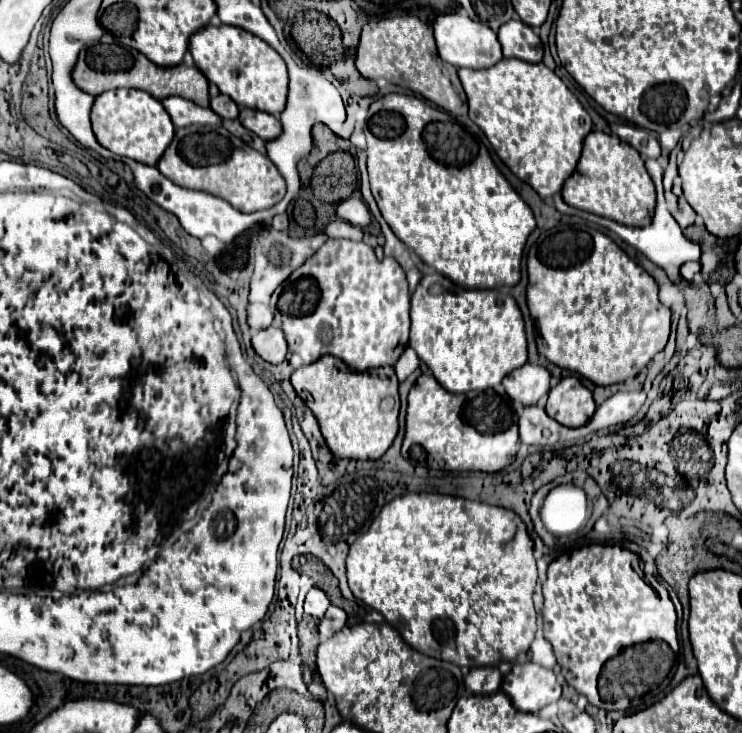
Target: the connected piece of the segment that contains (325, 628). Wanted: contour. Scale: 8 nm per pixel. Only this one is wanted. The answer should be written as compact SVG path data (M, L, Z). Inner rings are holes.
M330 605L325 613L325 617L319 623L319 635L321 641L329 639L331 635L335 635L337 631L341 631L347 623L347 613L343 609L335 605Z

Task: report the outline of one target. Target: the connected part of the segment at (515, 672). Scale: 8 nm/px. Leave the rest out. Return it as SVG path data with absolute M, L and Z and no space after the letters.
M515 663L511 671L503 677L503 693L509 695L513 705L525 713L537 713L545 705L561 697L561 685L551 669L537 663Z

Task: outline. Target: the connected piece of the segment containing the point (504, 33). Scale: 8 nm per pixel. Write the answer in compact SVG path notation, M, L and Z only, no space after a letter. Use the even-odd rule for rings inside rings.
M517 19L501 25L499 43L503 47L503 57L515 57L531 63L537 63L543 59L541 39L533 33L529 25Z

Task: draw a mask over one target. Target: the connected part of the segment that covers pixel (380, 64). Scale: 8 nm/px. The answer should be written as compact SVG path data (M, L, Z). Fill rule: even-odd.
M385 17L367 23L361 33L355 65L357 71L367 79L383 77L389 83L407 87L413 93L429 99L451 115L467 115L467 99L455 75L457 69L441 61L433 39L433 29L417 17Z

